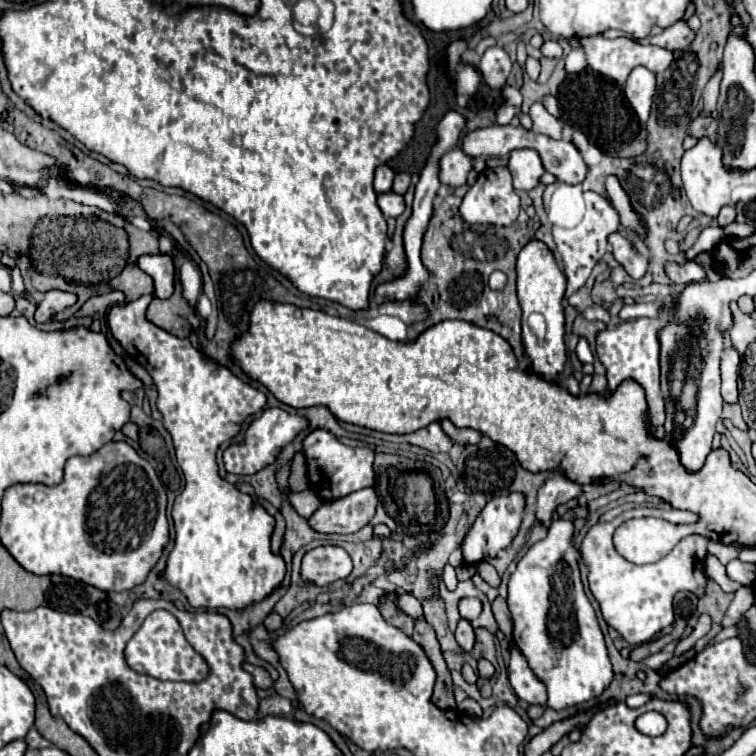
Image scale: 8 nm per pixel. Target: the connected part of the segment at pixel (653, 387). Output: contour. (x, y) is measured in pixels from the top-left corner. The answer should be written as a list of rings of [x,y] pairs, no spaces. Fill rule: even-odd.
[[[641,317],[617,327],[607,327],[605,331],[597,335],[597,355],[607,369],[607,387],[615,389],[625,379],[639,381],[647,395],[649,419],[653,427],[665,423],[665,403],[659,389],[659,339],[657,339],[657,331],[663,325],[665,325],[665,319]]]

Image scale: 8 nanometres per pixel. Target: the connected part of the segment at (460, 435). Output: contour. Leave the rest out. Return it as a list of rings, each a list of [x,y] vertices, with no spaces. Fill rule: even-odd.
[[[443,419],[441,427],[453,439],[453,443],[469,445],[469,443],[479,443],[481,441],[481,433],[479,431],[475,431],[475,429],[457,429],[449,419]]]

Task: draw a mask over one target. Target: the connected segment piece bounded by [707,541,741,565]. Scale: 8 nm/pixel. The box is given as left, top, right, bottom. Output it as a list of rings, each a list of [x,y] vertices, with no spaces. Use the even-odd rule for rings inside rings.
[[[709,541],[709,545],[707,545],[707,553],[715,555],[723,565],[729,563],[731,559],[735,559],[739,549],[741,549],[739,545],[723,545],[723,543],[715,543],[715,541]]]

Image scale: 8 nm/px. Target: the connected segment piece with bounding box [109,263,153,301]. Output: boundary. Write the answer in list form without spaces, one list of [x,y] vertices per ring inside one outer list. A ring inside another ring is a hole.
[[[129,263],[121,271],[121,275],[109,283],[109,287],[123,291],[127,301],[135,301],[137,297],[153,291],[153,279],[147,273],[143,273],[137,265]]]

